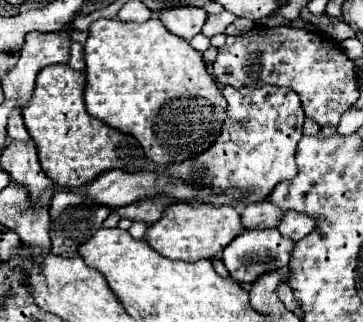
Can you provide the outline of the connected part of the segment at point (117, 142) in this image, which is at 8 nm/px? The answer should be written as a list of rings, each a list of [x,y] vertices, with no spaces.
[[[52,64],[36,76],[32,102],[22,110],[26,128],[38,146],[42,170],[62,188],[80,188],[108,170],[118,168],[126,172],[140,172],[146,166],[144,150],[136,138],[118,132],[86,112],[82,96],[84,86],[84,72],[72,70],[68,64]]]

